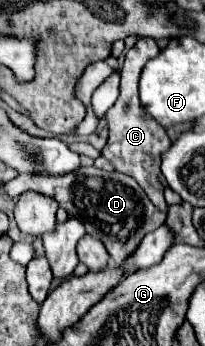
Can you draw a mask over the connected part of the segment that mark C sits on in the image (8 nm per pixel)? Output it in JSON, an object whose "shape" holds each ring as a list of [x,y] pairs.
{"shape":[[[138,37],[136,45],[126,53],[122,69],[120,69],[120,95],[116,99],[116,103],[106,111],[104,121],[108,125],[108,143],[104,149],[118,149],[116,155],[108,155],[106,151],[102,151],[102,155],[114,165],[114,169],[118,173],[126,173],[130,177],[134,177],[138,181],[138,185],[144,189],[144,193],[152,199],[152,203],[166,213],[168,205],[164,201],[164,187],[166,187],[164,177],[160,169],[160,157],[164,151],[168,151],[172,147],[170,137],[166,135],[164,129],[158,129],[158,123],[150,121],[140,105],[138,99],[138,79],[140,79],[140,71],[142,67],[160,53],[160,47],[156,45],[156,41],[152,37]]]}

